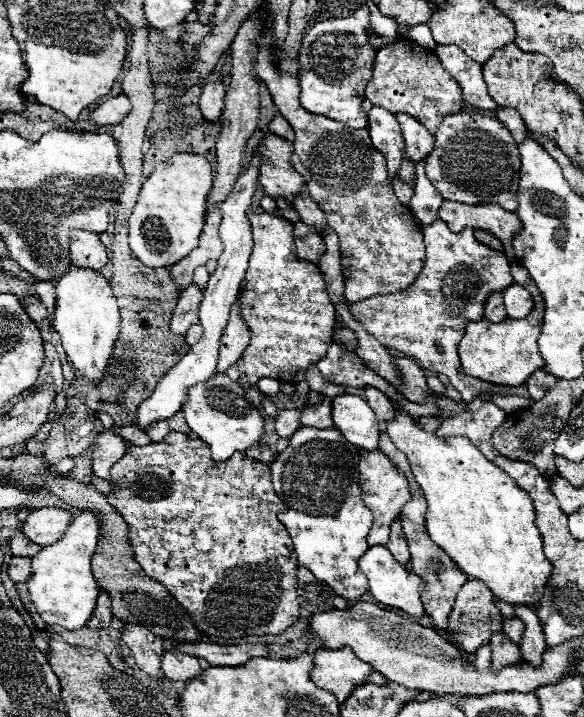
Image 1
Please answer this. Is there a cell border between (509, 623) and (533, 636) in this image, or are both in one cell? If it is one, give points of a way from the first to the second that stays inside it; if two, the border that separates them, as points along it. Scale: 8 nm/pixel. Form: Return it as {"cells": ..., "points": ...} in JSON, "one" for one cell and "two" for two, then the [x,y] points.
{"cells":"two","points":[[516,617],[520,618],[520,620],[522,620],[522,622],[525,624],[525,630],[522,634],[522,639],[519,641],[519,645]]}

